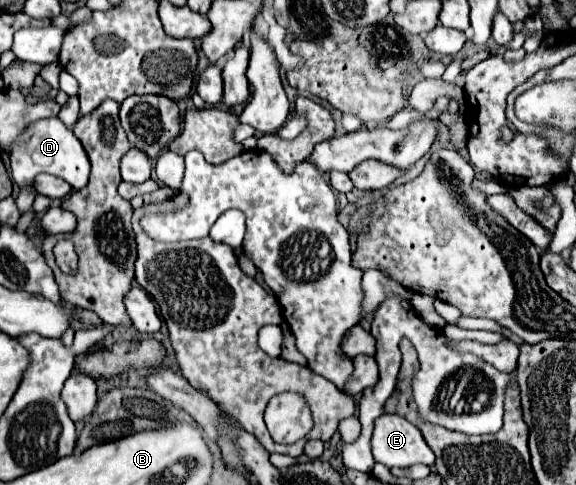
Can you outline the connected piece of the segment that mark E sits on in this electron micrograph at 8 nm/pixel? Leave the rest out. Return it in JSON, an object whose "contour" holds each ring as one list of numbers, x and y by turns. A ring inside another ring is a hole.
{"contour":[[383,414,375,420,371,446,375,462,389,468,409,468,413,464,433,466,435,462,435,454,427,446,423,434,399,414]]}

